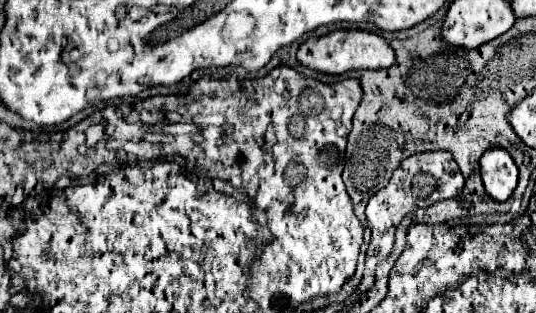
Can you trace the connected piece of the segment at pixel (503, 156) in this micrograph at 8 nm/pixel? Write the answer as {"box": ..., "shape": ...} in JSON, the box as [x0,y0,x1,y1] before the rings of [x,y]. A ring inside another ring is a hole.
{"box":[481,148,517,202],"shape":[[[491,148],[481,156],[481,178],[487,194],[497,200],[505,202],[515,186],[517,186],[517,166],[507,150]]]}

